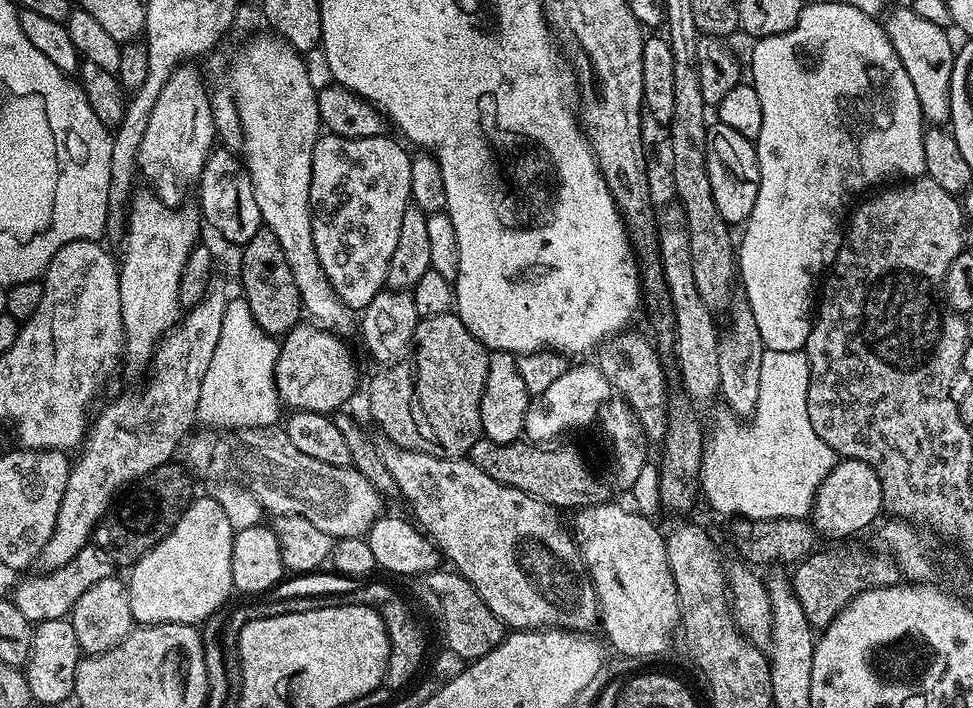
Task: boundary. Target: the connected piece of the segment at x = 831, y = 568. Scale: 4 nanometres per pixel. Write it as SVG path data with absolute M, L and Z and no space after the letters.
M814 552L805 555L795 565L796 573L791 573L790 583L798 602L802 602L806 618L816 630L827 628L828 623L859 592L865 592L867 588L885 588L901 579L901 569L895 559L887 555L871 556L868 552Z

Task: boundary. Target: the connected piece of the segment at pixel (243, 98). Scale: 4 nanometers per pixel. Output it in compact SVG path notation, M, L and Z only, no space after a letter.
M275 34L256 36L248 40L240 48L240 53L232 60L228 68L227 87L236 101L238 118L244 135L242 159L247 167L254 186L254 202L258 202L260 219L263 227L269 228L278 238L282 250L286 254L286 262L290 262L290 274L294 274L294 286L298 286L300 303L303 311L308 312L313 321L321 328L345 334L353 331L354 312L347 308L334 294L326 274L318 262L318 254L314 250L314 234L312 233L312 211L310 210L310 178L312 177L312 159L314 146L322 135L322 125L318 114L316 94L317 85L312 85L312 76L304 65L305 57L294 50L294 46Z

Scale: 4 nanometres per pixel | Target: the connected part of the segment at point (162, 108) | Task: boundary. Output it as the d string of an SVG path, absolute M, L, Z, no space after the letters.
M184 62L170 74L162 87L146 134L142 134L142 146L138 146L136 167L141 177L148 179L157 196L169 206L185 203L188 187L195 185L202 174L202 166L212 153L218 137L212 117L210 88L204 85L195 63Z

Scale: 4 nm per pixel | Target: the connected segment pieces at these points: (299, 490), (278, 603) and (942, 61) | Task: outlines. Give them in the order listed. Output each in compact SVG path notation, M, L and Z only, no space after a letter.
M283 427L200 431L187 441L187 467L197 477L209 476L212 482L235 482L248 489L265 513L298 514L334 538L363 537L382 514L382 494L365 475L357 468L330 466L330 462L318 462L318 458L302 454Z
M372 582L361 583L364 584L361 588L352 588L349 592L332 592L329 596L288 596L285 600L268 600L272 598L264 598L261 599L264 600L261 604L244 604L241 608L236 608L229 614L228 625L224 628L224 636L229 642L239 640L242 626L246 622L257 620L258 618L270 618L278 614L302 614L306 610L318 610L326 606L368 604L372 608L377 608L380 612L380 617L390 638L390 658L386 662L383 687L385 689L400 688L396 690L407 689L417 679L416 671L419 670L420 663L424 660L424 636L420 633L420 628L416 625L416 620L412 617L412 612L408 609L407 602L390 585L368 583Z
M911 6L894 8L882 20L886 34L894 46L894 54L898 54L898 58L902 58L902 66L906 66L906 74L914 85L914 94L918 94L918 106L925 121L932 126L947 125L952 118L950 74L956 61L954 44L952 48L952 40L945 29L934 26L934 22L926 22L926 18L919 14L914 14Z

